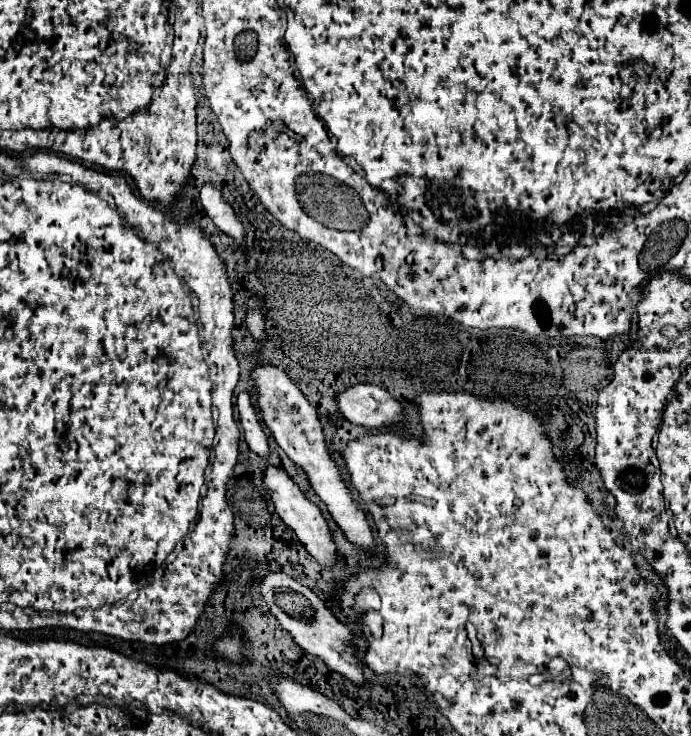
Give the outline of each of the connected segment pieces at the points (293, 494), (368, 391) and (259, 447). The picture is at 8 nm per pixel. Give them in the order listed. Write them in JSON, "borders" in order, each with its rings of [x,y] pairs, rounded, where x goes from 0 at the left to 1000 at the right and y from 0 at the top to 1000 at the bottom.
{"borders":[[[[394,629],[385,632],[385,637],[382,637],[382,662],[385,662],[388,673],[391,673],[391,681],[394,681],[397,692],[399,692],[399,697],[405,700],[405,705],[408,705],[420,719],[425,719],[425,724],[431,727],[431,732],[443,740],[446,751],[449,751],[463,768],[480,768],[483,760],[486,760],[486,740],[483,740],[483,735],[480,735],[480,730],[478,730],[475,711],[469,708],[463,692],[460,692],[452,681],[446,681],[446,678],[440,675],[440,670],[431,664],[431,659],[428,659],[428,656],[417,648],[417,643],[414,643],[408,635],[402,635],[402,632],[394,632]]],[[[509,523],[498,531],[489,531],[483,545],[489,561],[515,577],[553,580],[582,572],[582,550],[564,539],[562,531],[544,523]]],[[[350,531],[344,537],[342,550],[344,550],[344,561],[347,561],[347,580],[353,586],[353,596],[356,596],[359,607],[385,626],[388,624],[388,596],[379,586],[368,550],[362,548],[362,537],[356,531]]]]}

